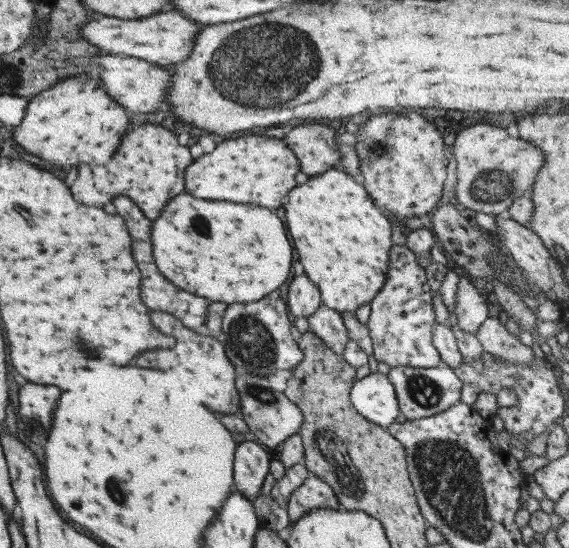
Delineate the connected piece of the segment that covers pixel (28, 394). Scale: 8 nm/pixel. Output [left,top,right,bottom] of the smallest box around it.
[19,384,61,440]

